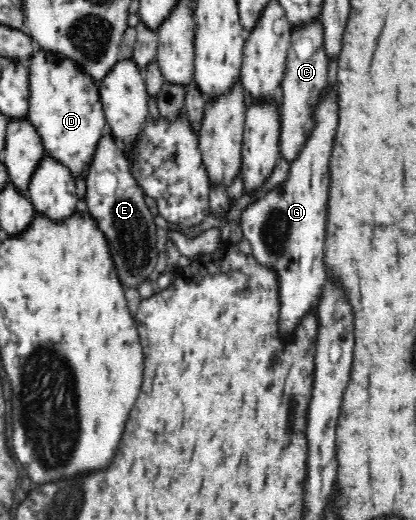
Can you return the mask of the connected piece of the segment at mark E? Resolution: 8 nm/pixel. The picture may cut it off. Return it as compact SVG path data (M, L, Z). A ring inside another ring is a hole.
M105 129L97 143L85 180L87 212L97 221L99 229L109 241L109 251L111 251L117 275L123 283L123 290L129 287L138 288L140 282L149 280L159 260L156 212L145 203L146 194L134 179L130 162L123 151L117 147L109 129Z

